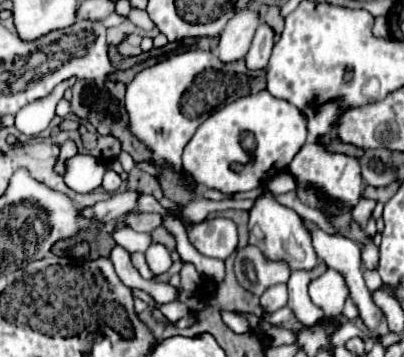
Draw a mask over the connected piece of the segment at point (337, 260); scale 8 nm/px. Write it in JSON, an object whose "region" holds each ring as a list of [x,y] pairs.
{"region":[[[309,224],[307,228],[311,230],[313,246],[317,250],[319,260],[323,260],[329,268],[345,274],[351,298],[359,308],[359,316],[363,318],[363,322],[369,328],[377,328],[383,312],[373,304],[369,290],[365,286],[361,258],[359,258],[359,246],[355,242],[349,242],[347,238],[331,236],[313,224]]]}

